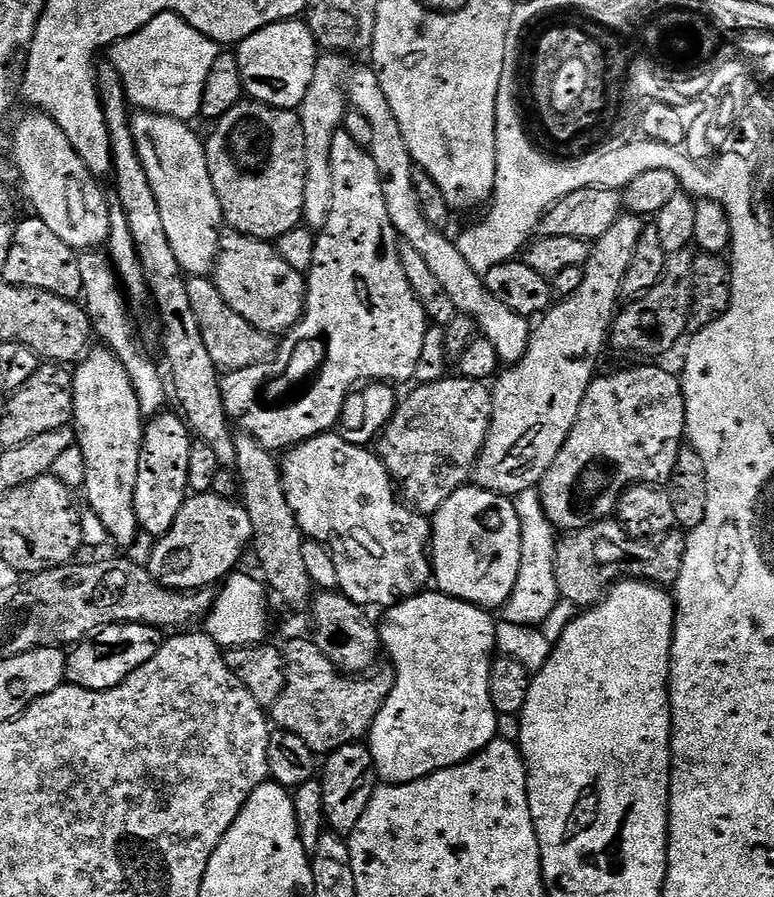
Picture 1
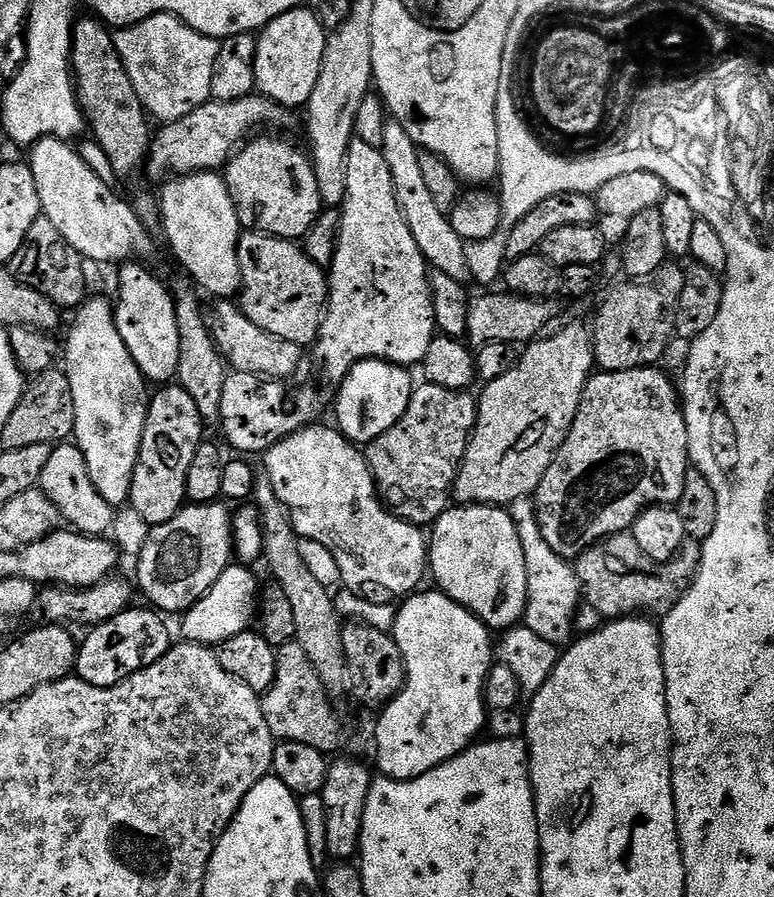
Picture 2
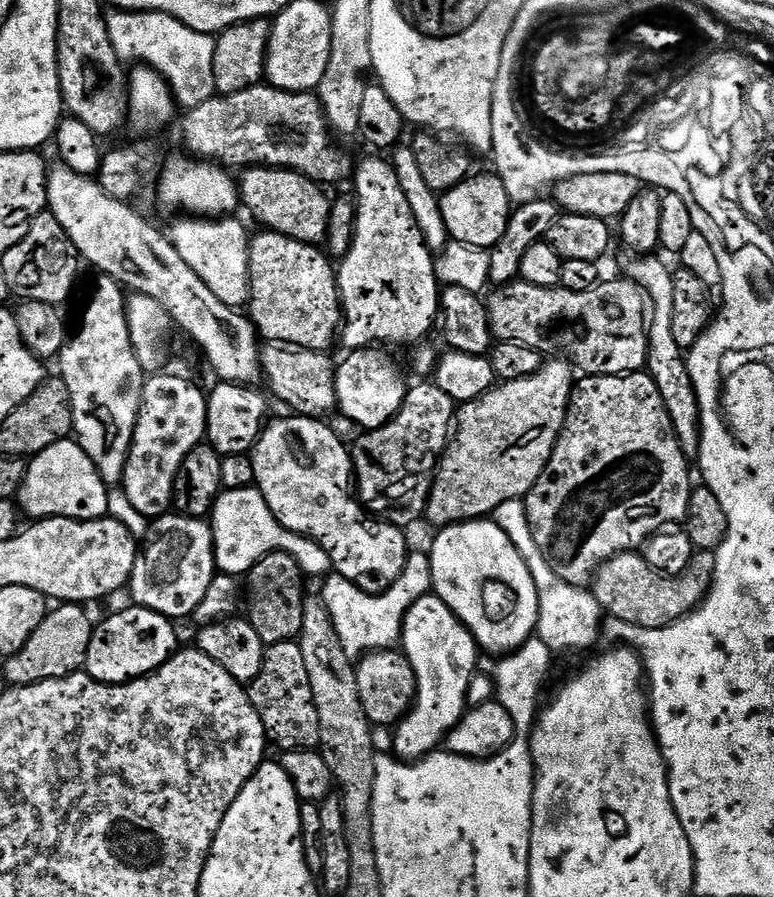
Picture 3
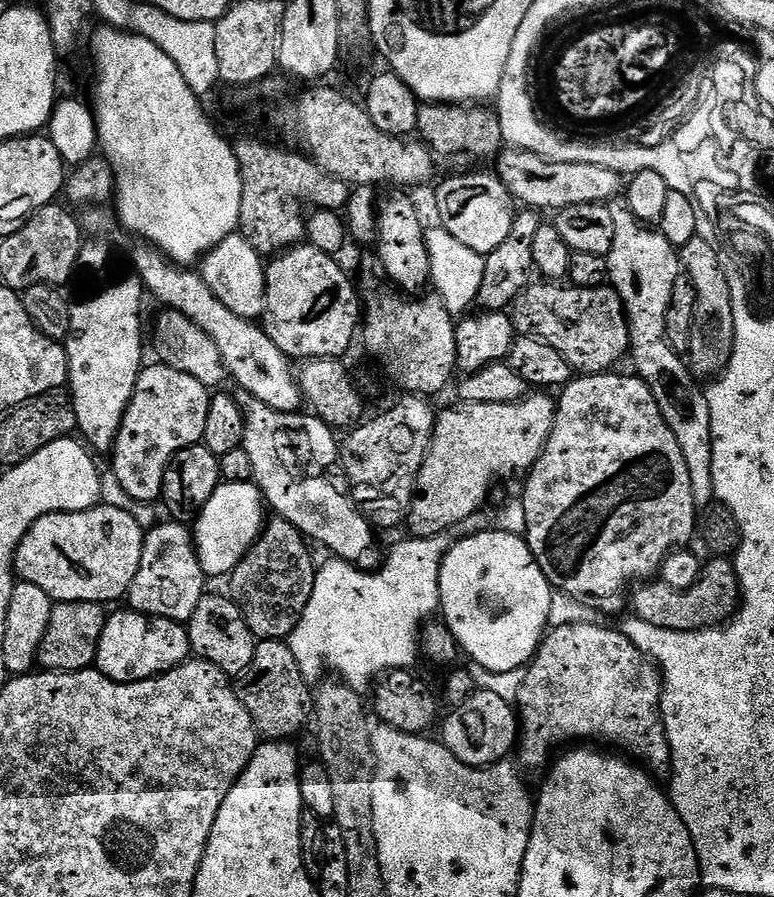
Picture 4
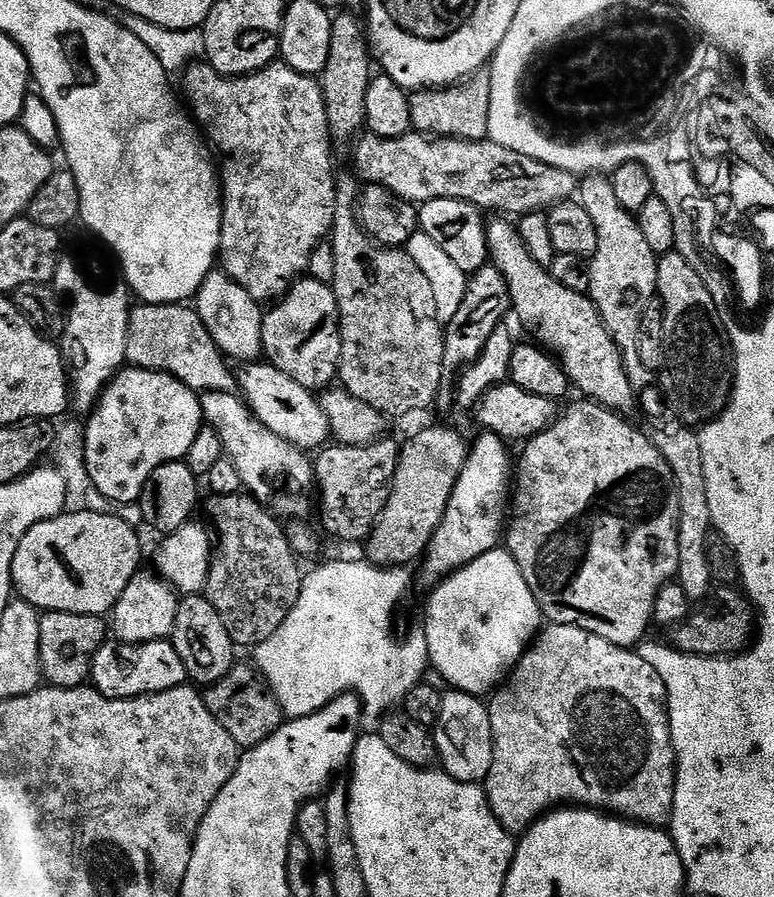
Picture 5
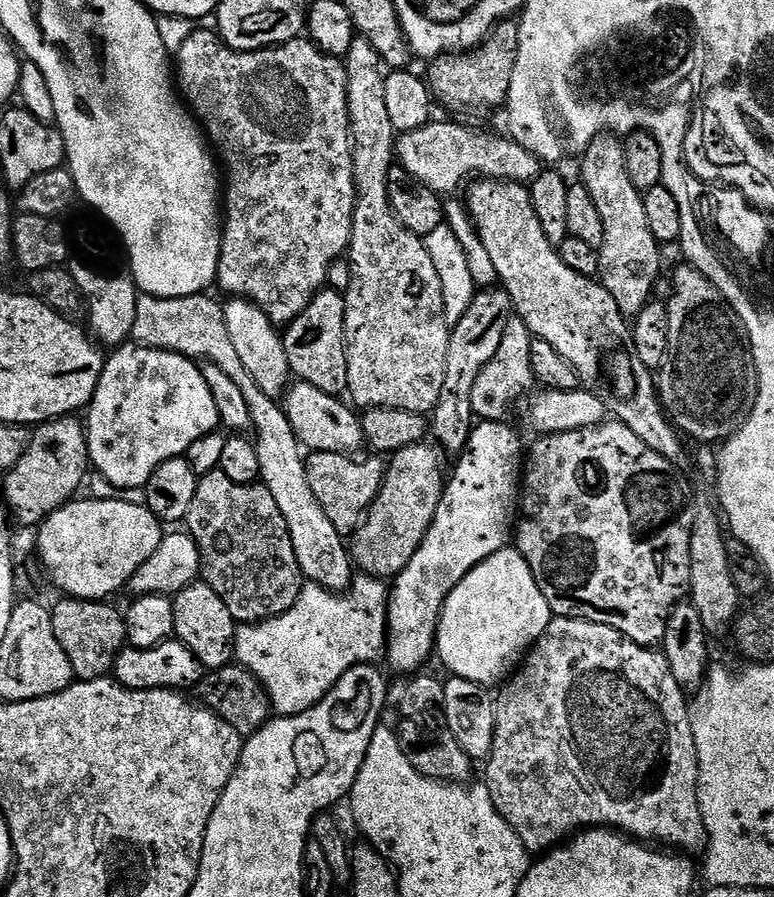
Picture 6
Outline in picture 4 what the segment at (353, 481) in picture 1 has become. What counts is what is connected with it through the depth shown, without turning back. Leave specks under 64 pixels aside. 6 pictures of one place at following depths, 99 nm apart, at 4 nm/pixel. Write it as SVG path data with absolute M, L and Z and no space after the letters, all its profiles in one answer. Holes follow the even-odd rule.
M237 387L234 392L236 405L244 411L244 440L242 447L250 456L253 467L252 480L260 488L265 505L272 508L277 517L285 519L297 528L309 541L317 540L324 548L329 548L331 555L337 560L347 560L348 563L359 565L372 552L372 532L374 528L367 517L353 504L347 495L344 496L324 476L308 476L304 464L313 460L316 464L332 464L338 460L338 440L335 440L333 429L325 424L319 416L299 412L279 412L271 409L252 397L245 389Z

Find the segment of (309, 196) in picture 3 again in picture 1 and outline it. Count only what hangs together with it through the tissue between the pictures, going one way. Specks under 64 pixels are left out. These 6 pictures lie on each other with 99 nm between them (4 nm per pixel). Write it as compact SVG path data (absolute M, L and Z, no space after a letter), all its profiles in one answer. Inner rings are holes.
M245 98L238 106L226 110L213 128L216 129L206 136L206 151L210 178L222 206L224 224L229 229L269 242L276 242L288 231L301 227L306 198L306 134L302 134L299 111L275 108Z

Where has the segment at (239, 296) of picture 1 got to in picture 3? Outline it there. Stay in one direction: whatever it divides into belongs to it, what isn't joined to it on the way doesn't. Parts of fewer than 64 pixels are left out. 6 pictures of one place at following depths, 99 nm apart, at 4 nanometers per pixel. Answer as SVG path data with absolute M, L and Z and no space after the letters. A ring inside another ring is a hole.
M271 230L261 231L261 236L253 235L248 246L248 303L247 311L250 313L250 319L255 324L256 330L265 341L277 340L278 342L290 342L294 346L302 346L306 350L318 350L319 352L328 352L331 349L332 339L337 339L338 333L342 328L342 309L340 306L340 291L336 285L337 269L333 261L317 245L304 244L301 240L295 240L289 236L284 236L280 232Z

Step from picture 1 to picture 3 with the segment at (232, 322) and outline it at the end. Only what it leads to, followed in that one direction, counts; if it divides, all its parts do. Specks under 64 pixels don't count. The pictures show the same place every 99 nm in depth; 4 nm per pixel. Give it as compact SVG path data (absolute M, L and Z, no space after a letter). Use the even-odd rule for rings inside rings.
M267 341L260 350L263 379L272 387L272 392L285 404L285 409L298 416L327 417L327 412L337 407L336 367L328 352L306 350L290 342Z

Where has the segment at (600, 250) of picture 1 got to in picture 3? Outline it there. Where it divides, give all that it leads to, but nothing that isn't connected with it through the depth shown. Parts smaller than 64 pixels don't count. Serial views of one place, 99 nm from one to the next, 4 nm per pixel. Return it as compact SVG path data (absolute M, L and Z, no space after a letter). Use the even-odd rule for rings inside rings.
M549 359L534 374L530 374L521 380L505 380L499 386L493 386L486 394L482 394L478 400L471 400L470 402L459 405L454 417L454 431L451 433L447 448L444 449L442 455L439 457L438 467L434 472L434 479L431 481L428 490L426 520L429 520L432 524L436 524L435 527L437 529L446 528L449 524L462 524L466 520L491 517L498 506L502 505L502 502L508 502L511 499L523 500L528 495L528 491L536 485L538 478L542 478L542 474L552 457L556 439L560 437L560 431L564 428L564 419L568 413L568 401L572 399L572 390L574 387L574 375L572 376L572 372L574 373L573 365L567 359L559 359Z

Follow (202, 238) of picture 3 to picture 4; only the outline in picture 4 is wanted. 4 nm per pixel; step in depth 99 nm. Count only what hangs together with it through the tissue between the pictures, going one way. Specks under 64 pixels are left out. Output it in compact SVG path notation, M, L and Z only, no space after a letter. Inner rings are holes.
M233 234L218 242L218 246L211 248L203 257L198 271L204 284L214 292L214 297L218 298L218 302L222 302L227 310L253 322L263 317L266 306L266 264L244 235Z

